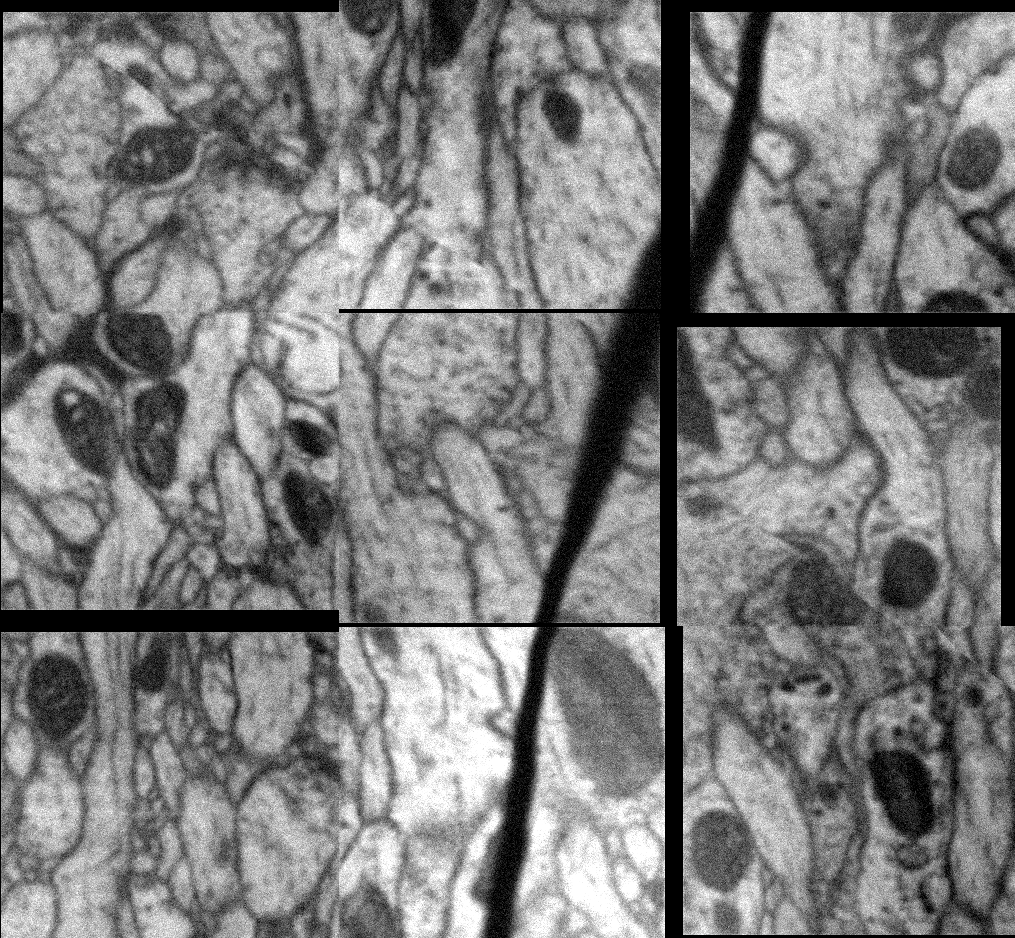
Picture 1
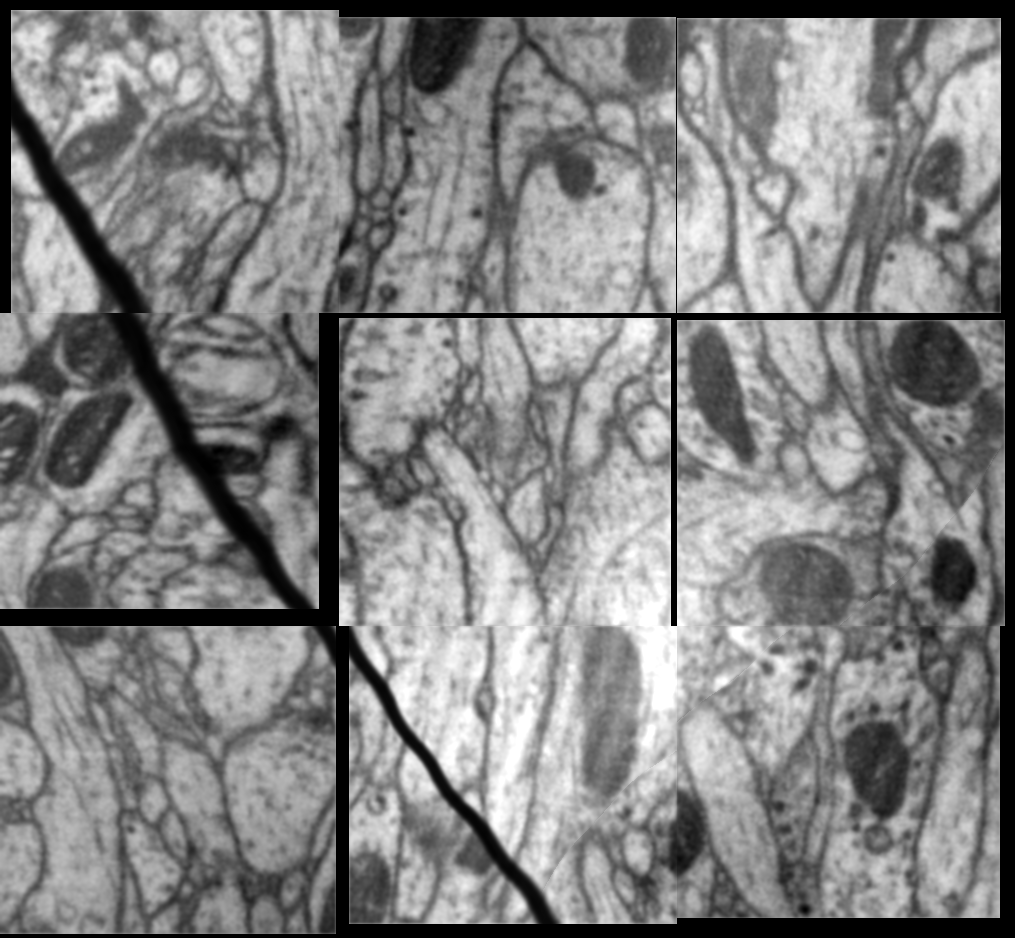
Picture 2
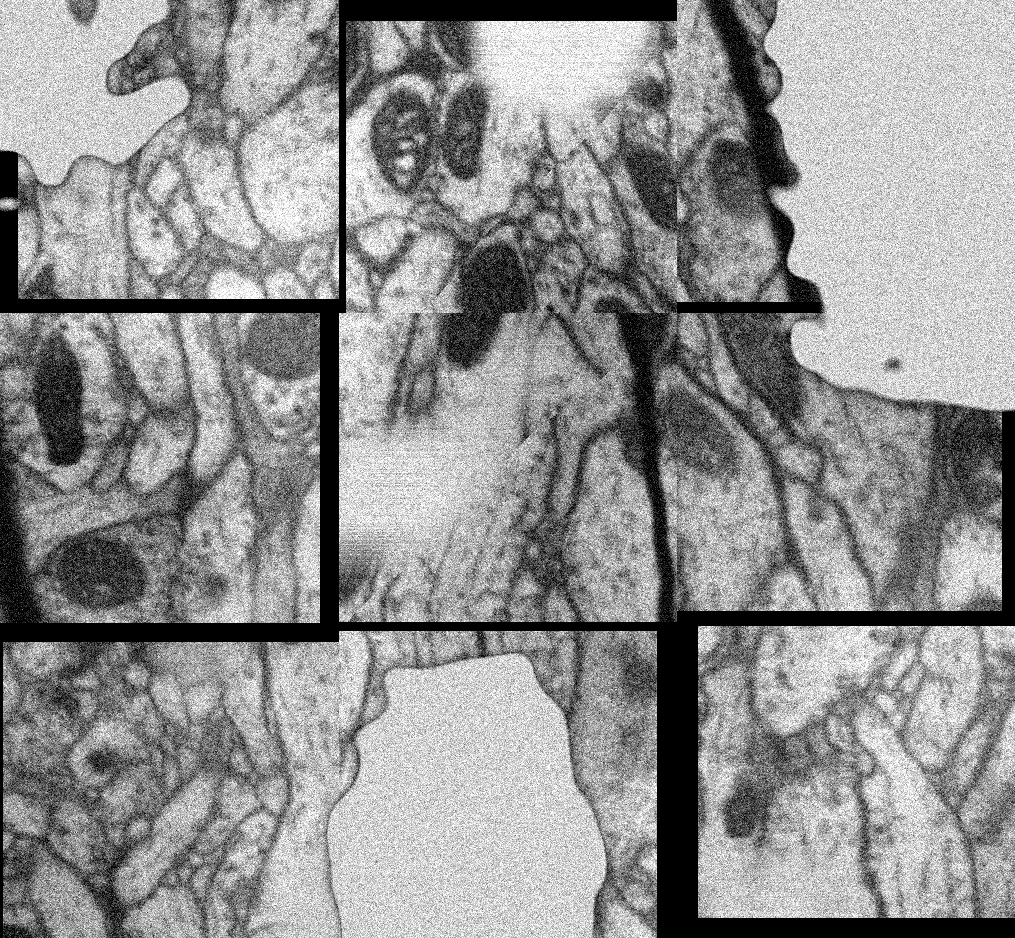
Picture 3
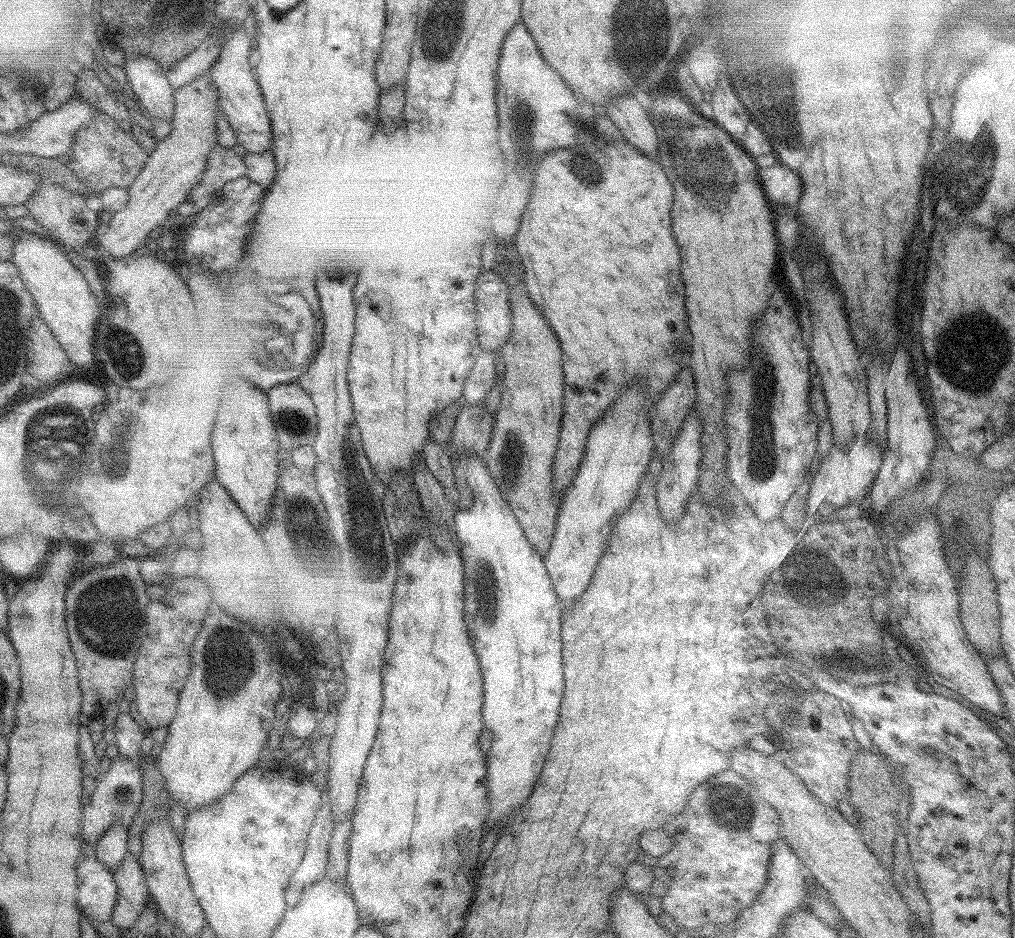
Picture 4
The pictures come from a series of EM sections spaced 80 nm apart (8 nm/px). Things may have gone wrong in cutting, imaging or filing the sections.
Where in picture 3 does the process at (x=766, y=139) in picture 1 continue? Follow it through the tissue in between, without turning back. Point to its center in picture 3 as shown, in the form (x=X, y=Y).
(x=795, y=461)

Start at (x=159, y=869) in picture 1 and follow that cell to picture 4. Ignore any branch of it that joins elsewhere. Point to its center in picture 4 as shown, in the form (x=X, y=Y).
(x=113, y=848)

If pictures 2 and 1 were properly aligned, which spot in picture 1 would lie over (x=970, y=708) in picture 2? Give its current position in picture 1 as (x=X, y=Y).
(x=991, y=739)

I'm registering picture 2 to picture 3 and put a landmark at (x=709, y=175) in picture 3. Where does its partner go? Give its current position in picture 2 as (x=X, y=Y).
(x=676, y=833)

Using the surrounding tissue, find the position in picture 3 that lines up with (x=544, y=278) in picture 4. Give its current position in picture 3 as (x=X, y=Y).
(x=584, y=590)

